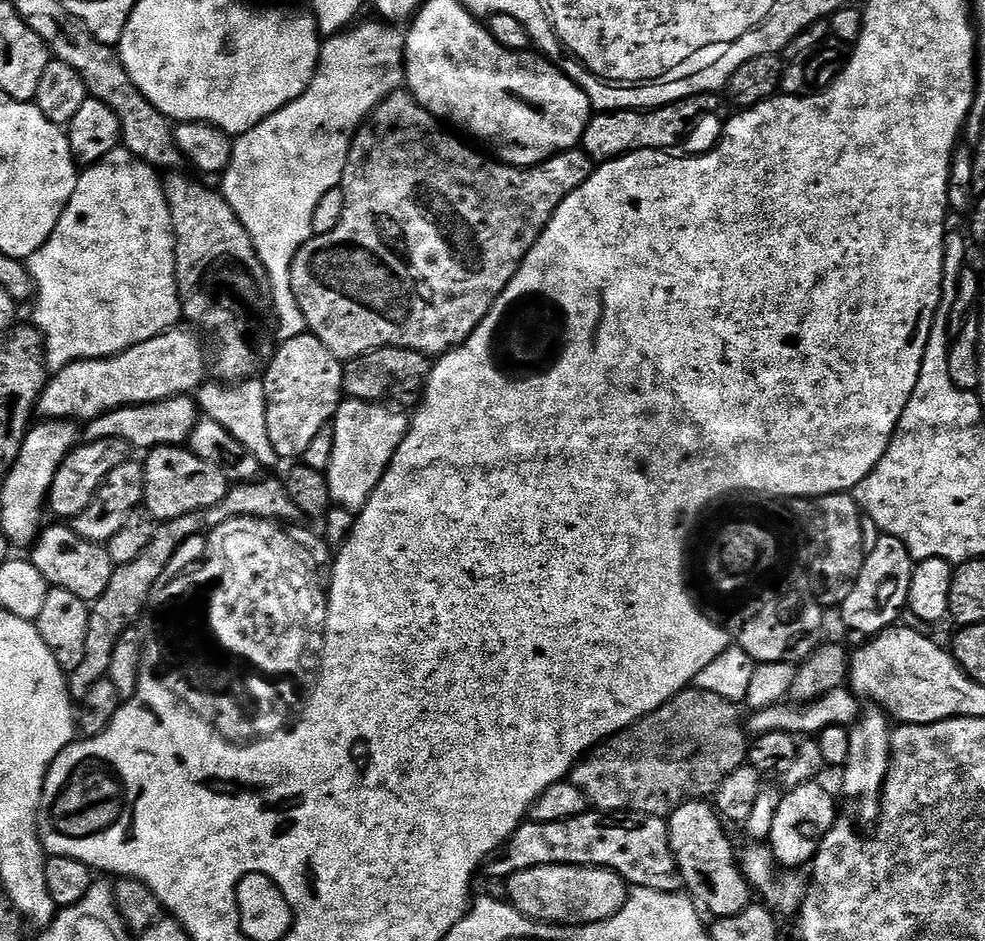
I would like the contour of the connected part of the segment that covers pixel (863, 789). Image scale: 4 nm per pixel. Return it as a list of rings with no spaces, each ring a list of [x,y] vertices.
[[[868,706],[860,713],[860,719],[850,728],[850,750],[844,773],[844,792],[848,796],[860,796],[856,808],[869,826],[880,819],[880,794],[888,777],[888,763],[892,760],[892,730],[894,724],[887,712],[879,706]]]

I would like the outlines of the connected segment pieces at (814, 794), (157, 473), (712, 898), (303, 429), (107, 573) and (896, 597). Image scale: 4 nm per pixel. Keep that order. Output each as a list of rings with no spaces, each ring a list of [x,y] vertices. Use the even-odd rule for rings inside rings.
[[[817,781],[808,782],[796,789],[785,791],[779,797],[773,830],[767,838],[767,843],[785,869],[800,870],[803,869],[803,864],[804,867],[811,865],[822,838],[826,838],[826,834],[838,819],[835,798],[820,784],[822,783]]]
[[[187,447],[154,448],[143,457],[144,465],[144,503],[143,507],[157,520],[182,518],[182,514],[194,514],[194,510],[206,510],[218,506],[226,498],[230,482],[218,466],[205,462]]]
[[[691,800],[672,812],[667,821],[671,850],[687,893],[716,918],[738,914],[748,907],[751,885],[740,870],[737,851],[715,807],[709,801]]]
[[[305,334],[298,338],[283,341],[277,347],[274,358],[268,363],[263,373],[264,393],[266,394],[266,430],[270,430],[270,442],[274,445],[277,457],[281,461],[299,461],[306,454],[310,442],[318,430],[329,427],[340,409],[341,400],[345,399],[344,364],[317,336]]]
[[[52,523],[56,524],[48,524],[30,548],[32,564],[38,566],[42,578],[46,578],[51,587],[70,590],[70,594],[89,602],[102,598],[102,594],[106,594],[106,586],[110,586],[114,567],[107,547],[82,538],[67,523]]]
[[[880,534],[877,537],[876,545],[867,549],[862,570],[851,581],[852,589],[845,591],[844,599],[838,604],[845,626],[854,635],[864,636],[860,638],[871,638],[893,627],[905,615],[911,598],[914,561],[910,550],[893,536]]]

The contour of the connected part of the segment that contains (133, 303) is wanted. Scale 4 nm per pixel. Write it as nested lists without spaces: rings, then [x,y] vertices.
[[[123,146],[106,154],[106,158],[102,158],[97,164],[87,165],[77,175],[74,194],[70,194],[70,202],[66,202],[66,210],[62,210],[62,218],[58,218],[58,226],[54,226],[50,238],[46,238],[44,245],[34,255],[28,257],[26,263],[28,272],[32,275],[34,305],[36,304],[34,324],[44,336],[44,361],[48,364],[49,373],[58,373],[79,360],[106,360],[110,356],[117,356],[130,346],[138,346],[138,342],[146,342],[181,323],[180,295],[176,285],[176,231],[172,228],[164,182],[157,169],[139,156],[130,154]]]

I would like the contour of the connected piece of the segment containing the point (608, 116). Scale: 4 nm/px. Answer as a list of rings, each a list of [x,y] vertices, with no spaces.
[[[703,92],[690,98],[682,98],[673,104],[647,110],[618,110],[596,112],[588,121],[582,141],[582,151],[594,162],[616,160],[627,152],[642,150],[676,150],[680,143],[703,122],[704,116],[712,116],[723,110],[726,100],[716,92]]]

